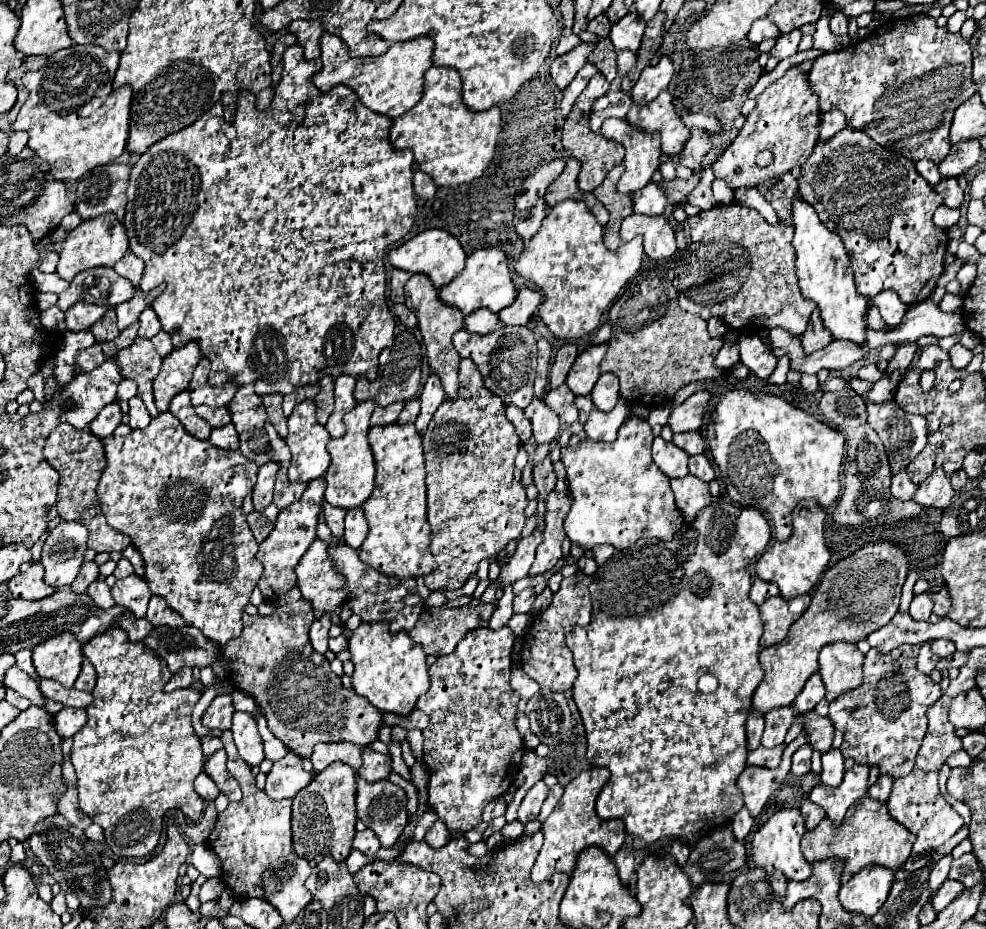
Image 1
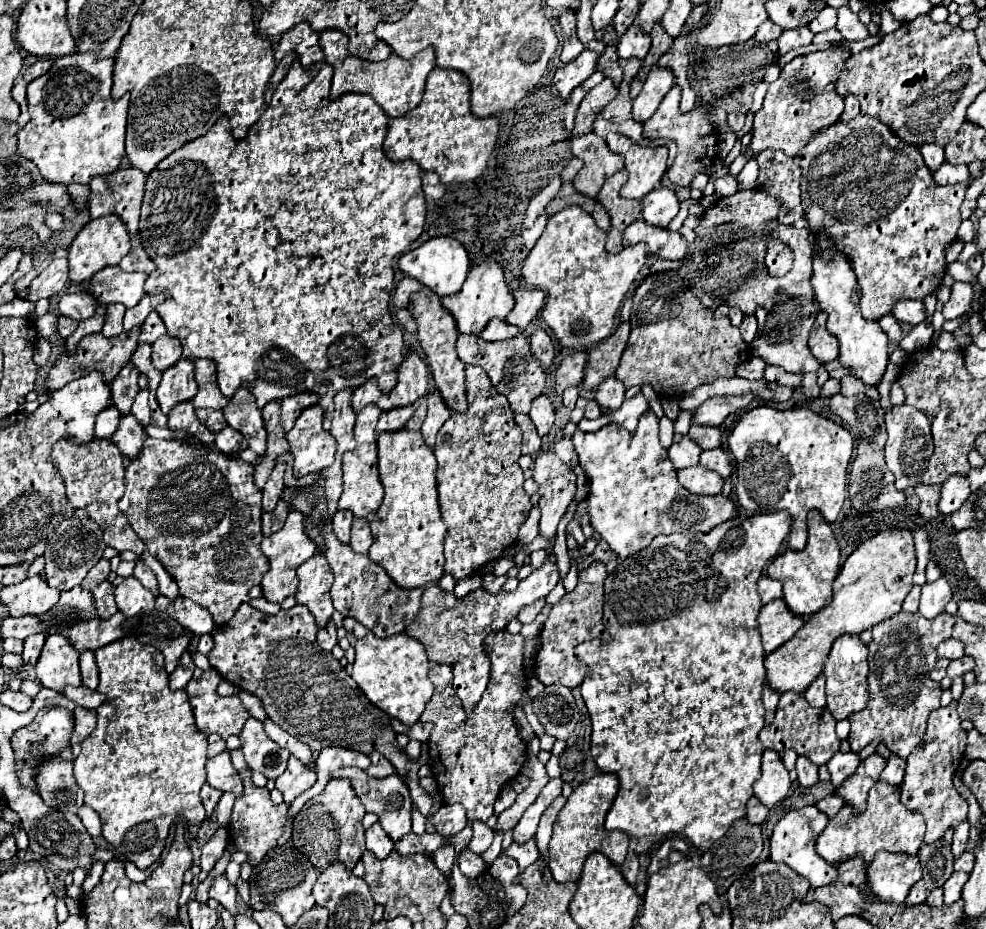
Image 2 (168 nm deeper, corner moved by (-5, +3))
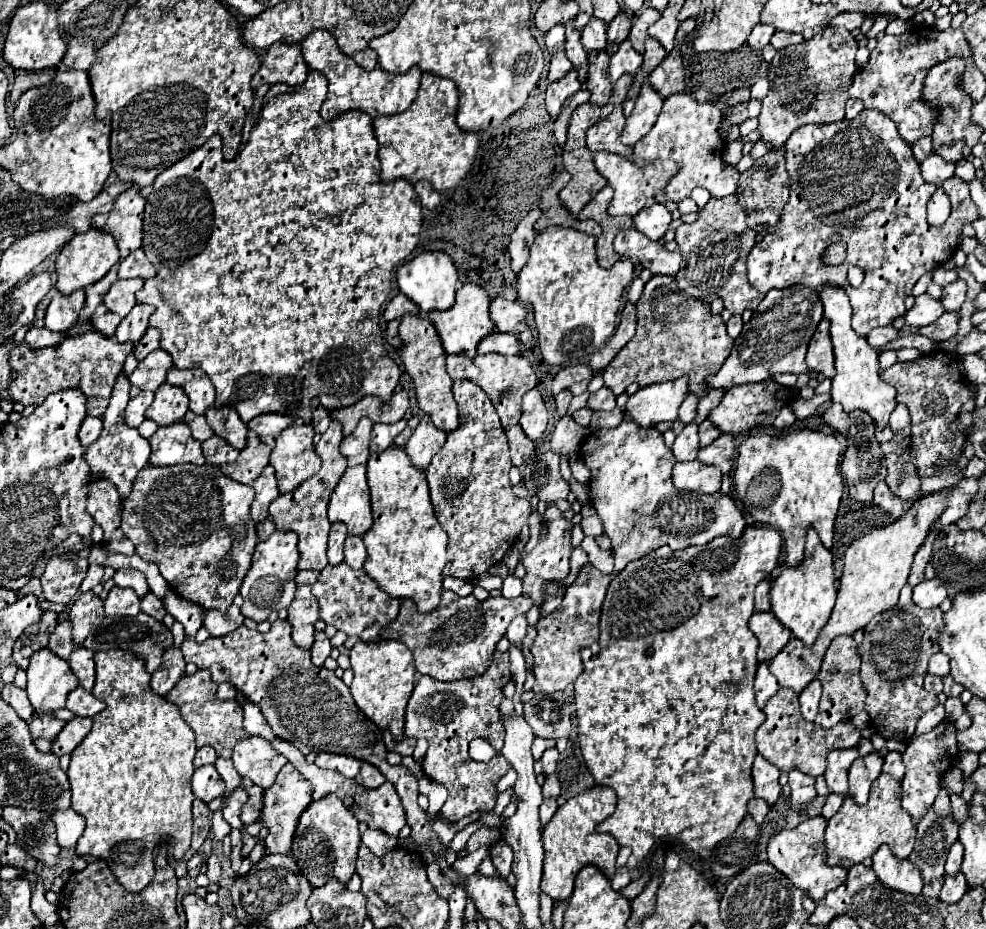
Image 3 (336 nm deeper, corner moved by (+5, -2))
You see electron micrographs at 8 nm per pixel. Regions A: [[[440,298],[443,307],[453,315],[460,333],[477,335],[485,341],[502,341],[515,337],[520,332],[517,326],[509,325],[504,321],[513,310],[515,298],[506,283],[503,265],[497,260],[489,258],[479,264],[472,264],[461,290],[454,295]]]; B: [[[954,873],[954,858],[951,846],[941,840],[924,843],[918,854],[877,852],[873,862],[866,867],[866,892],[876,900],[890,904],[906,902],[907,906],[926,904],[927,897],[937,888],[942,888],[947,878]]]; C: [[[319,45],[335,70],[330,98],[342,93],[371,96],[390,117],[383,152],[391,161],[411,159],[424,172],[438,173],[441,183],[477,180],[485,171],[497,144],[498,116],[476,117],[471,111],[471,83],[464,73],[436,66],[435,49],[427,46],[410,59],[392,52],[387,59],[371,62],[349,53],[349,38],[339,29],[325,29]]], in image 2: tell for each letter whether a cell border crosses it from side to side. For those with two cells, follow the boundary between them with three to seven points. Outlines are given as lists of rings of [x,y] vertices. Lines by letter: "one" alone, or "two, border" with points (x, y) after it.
A: two, border (504, 319), (494, 317), (478, 335)
B: two, border (918, 854), (921, 876), (909, 889), (905, 897), (906, 901)
C: two, border (436, 66), (426, 76), (420, 101), (407, 113), (390, 118)

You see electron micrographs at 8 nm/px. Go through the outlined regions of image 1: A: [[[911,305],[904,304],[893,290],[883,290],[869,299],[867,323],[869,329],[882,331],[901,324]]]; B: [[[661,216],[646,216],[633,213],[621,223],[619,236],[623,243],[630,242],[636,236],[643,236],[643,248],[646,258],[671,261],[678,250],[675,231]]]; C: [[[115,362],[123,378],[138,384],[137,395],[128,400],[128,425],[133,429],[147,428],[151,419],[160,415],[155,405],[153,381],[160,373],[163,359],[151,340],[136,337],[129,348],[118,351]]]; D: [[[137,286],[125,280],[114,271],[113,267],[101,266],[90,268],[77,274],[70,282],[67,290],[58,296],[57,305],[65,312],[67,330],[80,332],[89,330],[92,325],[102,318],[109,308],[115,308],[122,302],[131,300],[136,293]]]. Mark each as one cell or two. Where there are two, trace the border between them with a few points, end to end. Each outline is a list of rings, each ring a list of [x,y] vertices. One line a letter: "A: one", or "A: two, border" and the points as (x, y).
A: two, border (869, 305), (873, 305), (879, 311), (888, 327)
B: one
C: two, border (136, 395), (143, 401), (151, 418)
D: two, border (107, 308), (104, 305), (80, 300), (74, 302), (65, 313)

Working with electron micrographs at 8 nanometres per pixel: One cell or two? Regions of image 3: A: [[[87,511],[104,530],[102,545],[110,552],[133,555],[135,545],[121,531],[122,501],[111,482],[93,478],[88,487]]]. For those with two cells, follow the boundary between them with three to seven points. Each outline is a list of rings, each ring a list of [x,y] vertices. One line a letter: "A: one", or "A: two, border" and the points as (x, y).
A: one

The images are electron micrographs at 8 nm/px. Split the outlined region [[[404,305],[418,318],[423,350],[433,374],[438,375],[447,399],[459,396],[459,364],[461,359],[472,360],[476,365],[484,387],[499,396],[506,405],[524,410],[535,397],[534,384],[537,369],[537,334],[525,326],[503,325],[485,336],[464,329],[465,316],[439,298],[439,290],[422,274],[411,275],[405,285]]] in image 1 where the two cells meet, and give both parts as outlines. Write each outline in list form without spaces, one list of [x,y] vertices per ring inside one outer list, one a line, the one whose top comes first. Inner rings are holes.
[[[422,274],[411,275],[405,285],[404,305],[418,318],[418,328],[422,335],[423,350],[428,357],[428,364],[433,374],[438,375],[447,399],[459,396],[459,364],[461,356],[452,345],[452,335],[464,326],[465,316],[457,308],[452,308],[439,298],[439,290]]]
[[[503,325],[495,332],[485,336],[467,332],[464,327],[452,335],[452,345],[461,359],[472,360],[476,365],[484,387],[499,396],[506,405],[513,405],[524,410],[535,397],[534,384],[537,369],[537,334],[535,330],[525,326]]]

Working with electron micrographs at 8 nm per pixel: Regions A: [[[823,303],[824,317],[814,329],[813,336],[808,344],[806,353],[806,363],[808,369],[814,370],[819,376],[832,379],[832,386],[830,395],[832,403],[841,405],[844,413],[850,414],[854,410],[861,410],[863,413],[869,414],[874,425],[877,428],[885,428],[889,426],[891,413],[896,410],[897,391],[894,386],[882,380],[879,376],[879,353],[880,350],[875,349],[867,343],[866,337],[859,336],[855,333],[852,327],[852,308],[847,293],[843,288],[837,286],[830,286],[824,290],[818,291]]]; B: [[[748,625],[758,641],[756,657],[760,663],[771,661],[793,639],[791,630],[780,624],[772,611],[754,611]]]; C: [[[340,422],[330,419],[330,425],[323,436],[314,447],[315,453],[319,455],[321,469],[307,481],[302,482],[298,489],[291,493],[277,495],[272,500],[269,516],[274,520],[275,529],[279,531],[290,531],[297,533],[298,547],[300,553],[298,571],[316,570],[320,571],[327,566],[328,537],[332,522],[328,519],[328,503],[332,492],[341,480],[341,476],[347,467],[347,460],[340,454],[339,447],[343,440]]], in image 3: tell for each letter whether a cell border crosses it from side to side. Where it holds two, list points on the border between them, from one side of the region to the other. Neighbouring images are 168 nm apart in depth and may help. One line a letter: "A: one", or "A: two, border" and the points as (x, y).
A: two, border (824, 317), (829, 321), (828, 331), (833, 349), (835, 372), (832, 378)
B: one
C: one

